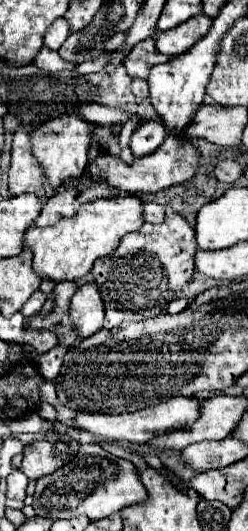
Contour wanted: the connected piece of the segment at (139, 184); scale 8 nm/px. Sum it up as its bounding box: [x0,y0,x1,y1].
[83,135,199,195]

